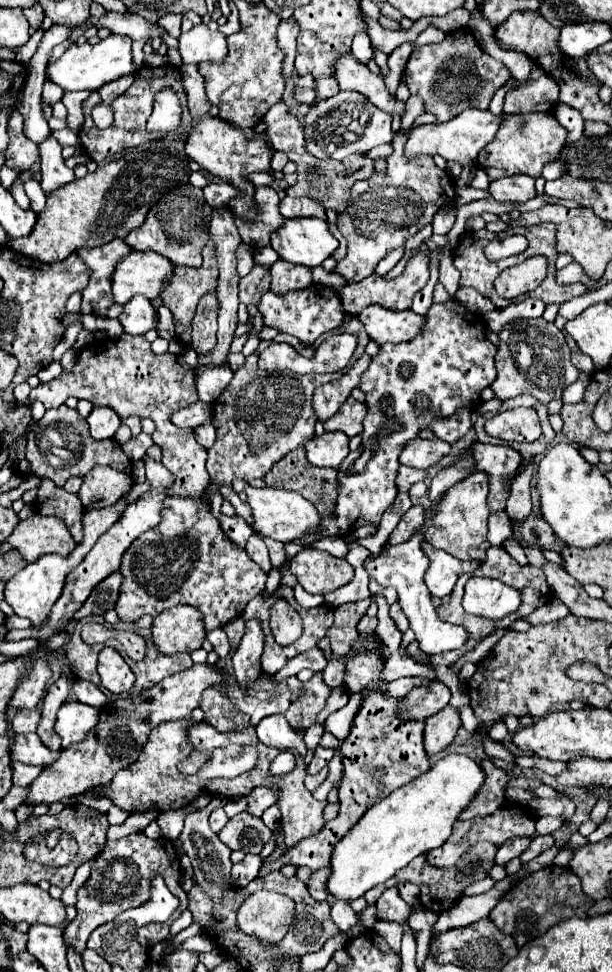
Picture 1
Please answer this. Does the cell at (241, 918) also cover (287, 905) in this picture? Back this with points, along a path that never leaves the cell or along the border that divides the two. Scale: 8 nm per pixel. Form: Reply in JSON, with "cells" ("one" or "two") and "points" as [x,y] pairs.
{"cells":"one","points":[[264,916]]}

